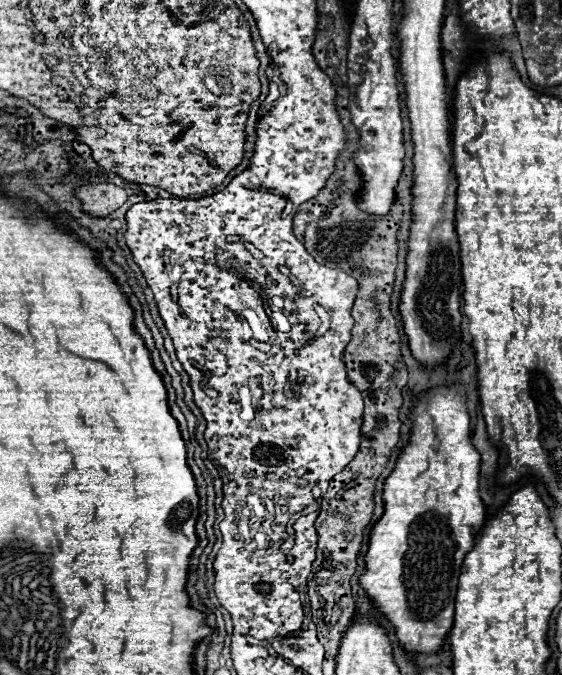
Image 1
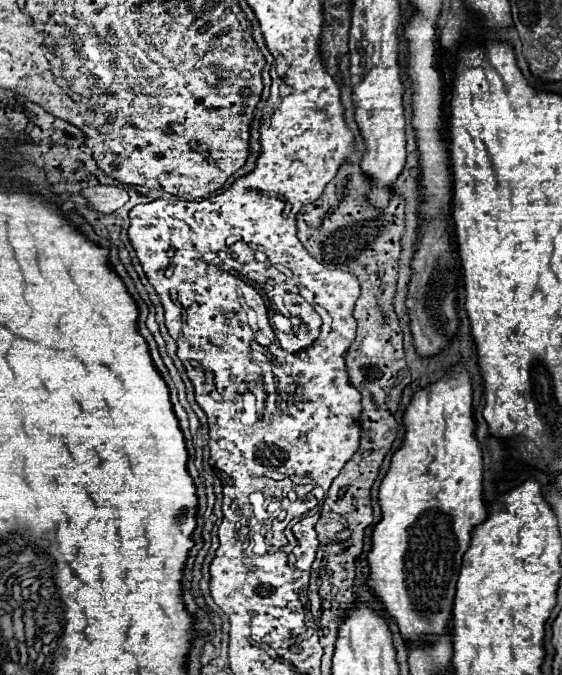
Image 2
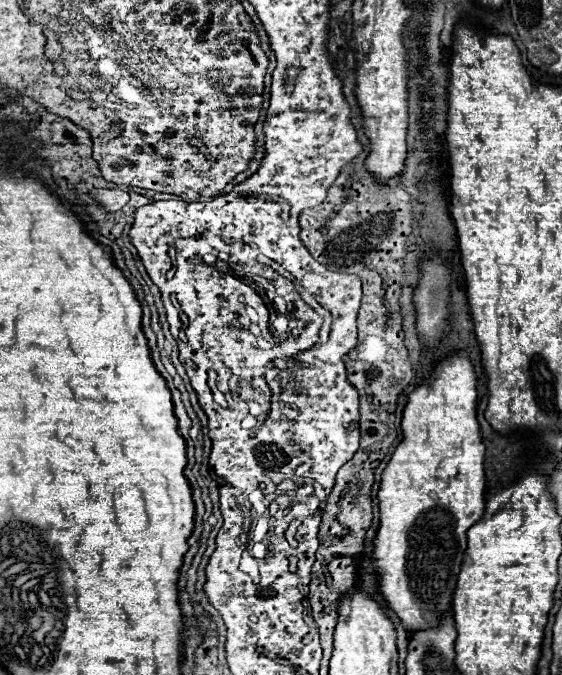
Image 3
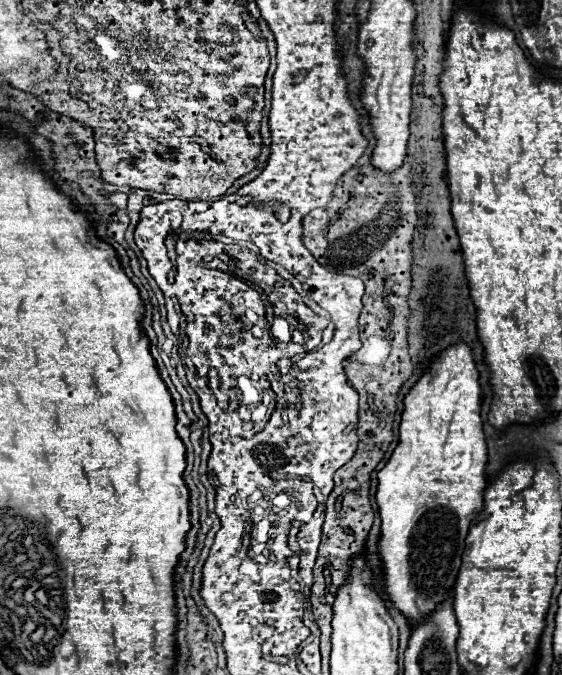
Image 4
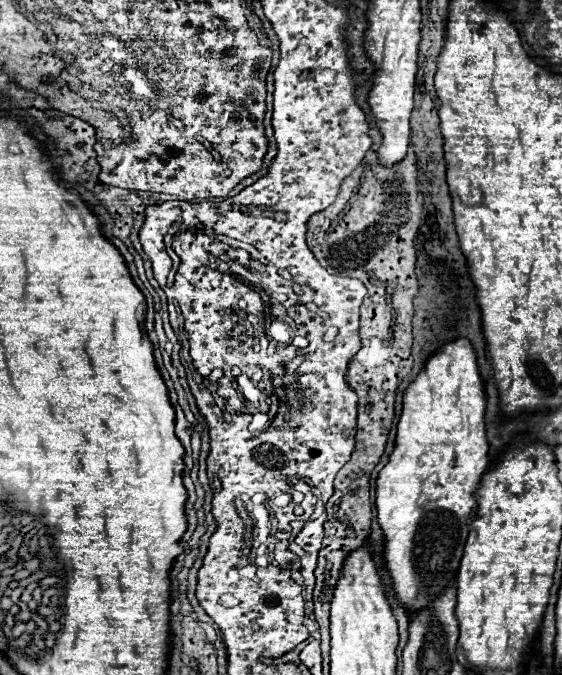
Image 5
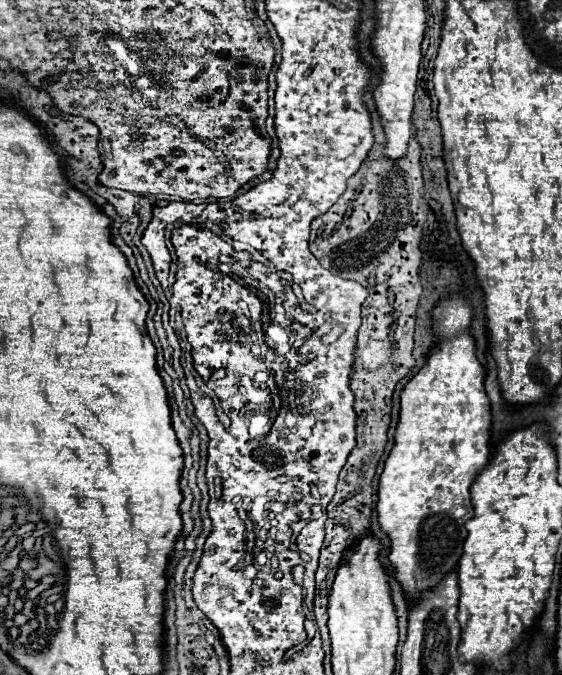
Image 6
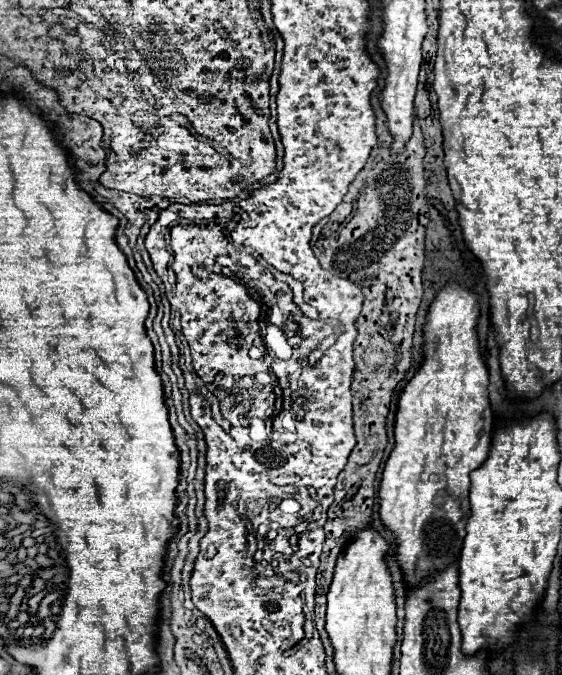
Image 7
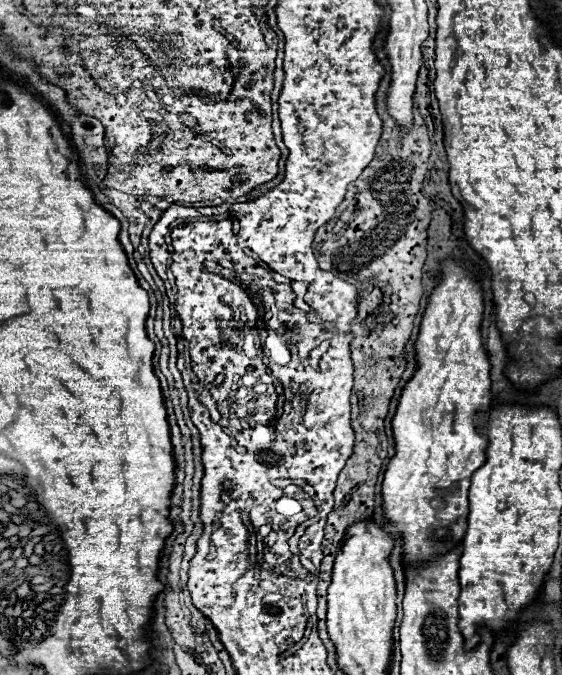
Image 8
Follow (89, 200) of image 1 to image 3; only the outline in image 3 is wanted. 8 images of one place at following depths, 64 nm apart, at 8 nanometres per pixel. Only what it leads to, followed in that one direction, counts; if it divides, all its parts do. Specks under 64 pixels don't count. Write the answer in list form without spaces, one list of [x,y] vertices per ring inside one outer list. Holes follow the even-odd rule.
[[[96,188],[90,192],[90,196],[106,210],[106,212],[118,212],[128,202],[128,192],[124,190],[108,190],[108,188]]]

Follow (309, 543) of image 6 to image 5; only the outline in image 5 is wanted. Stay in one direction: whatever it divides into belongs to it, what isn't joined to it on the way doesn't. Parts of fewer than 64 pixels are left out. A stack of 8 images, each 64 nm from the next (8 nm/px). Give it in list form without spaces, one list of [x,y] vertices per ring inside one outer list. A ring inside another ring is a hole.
[[[322,514],[318,520],[310,520],[310,522],[306,522],[306,526],[302,528],[302,532],[296,536],[296,544],[298,544],[302,550],[314,550],[316,566],[318,550],[320,550],[322,538],[324,538],[324,530],[322,530],[322,524],[324,524],[326,520],[327,516]],[[306,542],[310,542],[310,546],[306,546]]]

